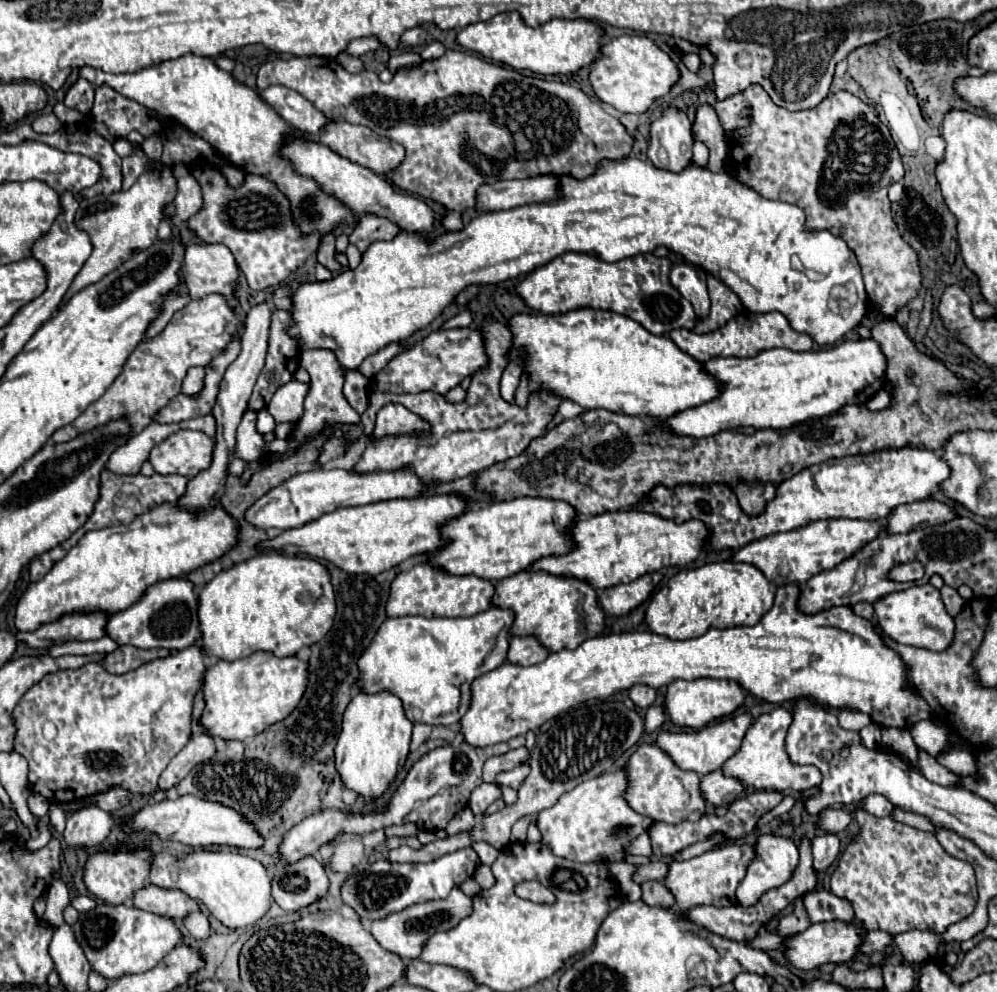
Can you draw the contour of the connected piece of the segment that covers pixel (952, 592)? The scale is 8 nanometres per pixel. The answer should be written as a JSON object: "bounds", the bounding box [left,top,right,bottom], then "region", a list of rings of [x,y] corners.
{"bounds":[941,585,965,617],"region":[[[947,585],[941,589],[941,599],[943,599],[943,603],[945,603],[945,607],[947,607],[947,613],[949,613],[951,617],[955,617],[955,615],[963,609],[963,603],[965,603],[965,599],[959,597],[957,589],[947,587]]]}

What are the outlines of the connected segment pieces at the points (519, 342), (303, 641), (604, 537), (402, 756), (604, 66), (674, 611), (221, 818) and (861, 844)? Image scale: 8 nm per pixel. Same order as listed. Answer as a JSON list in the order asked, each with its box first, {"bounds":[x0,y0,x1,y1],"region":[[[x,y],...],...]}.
[{"bounds":[509,309,723,419],"region":[[[575,309],[571,313],[565,313],[565,315],[515,315],[511,321],[509,321],[509,329],[511,333],[515,333],[515,349],[511,349],[511,355],[525,355],[527,361],[525,361],[525,369],[531,373],[531,381],[533,383],[539,383],[541,389],[545,391],[551,391],[551,393],[557,393],[565,399],[571,399],[575,403],[579,403],[581,407],[585,409],[607,409],[607,411],[613,411],[613,413],[623,413],[623,415],[633,415],[633,417],[643,417],[643,415],[649,415],[649,417],[659,417],[659,419],[669,419],[685,409],[693,409],[693,407],[699,407],[703,403],[709,403],[713,399],[717,399],[723,391],[723,383],[713,377],[711,373],[707,373],[703,369],[703,363],[699,363],[697,359],[693,359],[691,355],[687,355],[685,351],[681,351],[669,337],[665,335],[653,335],[649,333],[645,327],[641,327],[637,321],[625,317],[625,315],[619,315],[619,313],[611,313],[611,311],[595,311],[595,309]]]},{"bounds":[199,553,337,661],"region":[[[263,553],[221,571],[199,593],[199,621],[203,629],[203,649],[209,657],[235,661],[255,651],[271,651],[277,657],[295,655],[301,647],[321,641],[333,625],[337,613],[331,573],[311,557]]]},{"bounds":[531,509,711,589],"region":[[[627,509],[595,515],[589,519],[579,519],[571,537],[575,541],[575,551],[561,557],[545,557],[537,561],[531,569],[541,569],[553,575],[577,577],[591,583],[595,589],[607,589],[621,583],[631,583],[645,573],[659,571],[663,567],[683,567],[697,559],[701,549],[707,545],[711,531],[701,519],[689,519],[675,523],[657,513]]]},{"bounds":[335,691,413,797],"region":[[[357,691],[343,713],[343,729],[335,747],[335,765],[347,789],[363,797],[379,797],[395,779],[399,763],[407,761],[413,723],[405,717],[403,703],[389,691]]]},{"bounds":[589,35,681,113],"region":[[[623,35],[609,39],[603,45],[603,57],[593,63],[589,81],[595,95],[623,113],[645,113],[651,103],[671,91],[681,79],[677,63],[645,35]]]},{"bounds":[645,561,777,639],"region":[[[717,561],[699,569],[679,571],[669,583],[659,589],[645,611],[645,625],[649,631],[667,639],[693,639],[703,635],[707,629],[755,625],[767,609],[771,609],[777,587],[749,563]]]},{"bounds":[123,795,263,849],"region":[[[183,795],[175,801],[165,799],[161,803],[145,805],[139,813],[135,813],[133,821],[123,827],[125,831],[129,829],[149,829],[161,839],[173,839],[181,841],[189,847],[209,847],[209,845],[229,845],[229,847],[239,847],[239,849],[261,849],[263,847],[263,837],[257,831],[257,827],[245,819],[239,811],[233,807],[227,807],[217,801],[205,801],[195,795]]]},{"bounds":[831,809,977,935],"region":[[[857,809],[859,833],[843,851],[837,869],[831,875],[831,893],[849,899],[855,909],[855,917],[867,925],[867,929],[881,929],[891,935],[905,933],[909,929],[929,929],[943,933],[949,925],[965,919],[973,913],[977,901],[975,871],[967,861],[955,859],[943,851],[933,833],[921,833],[909,825],[903,825],[891,817],[875,817]]]}]

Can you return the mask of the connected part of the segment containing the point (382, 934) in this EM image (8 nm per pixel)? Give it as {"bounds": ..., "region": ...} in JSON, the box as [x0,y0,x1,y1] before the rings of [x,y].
{"bounds":[371,887,473,959],"region":[[[455,887],[447,899],[439,899],[439,901],[425,901],[425,903],[417,903],[411,905],[403,911],[391,913],[385,919],[377,919],[371,923],[371,933],[373,937],[385,947],[391,949],[393,953],[399,953],[403,959],[417,959],[423,951],[423,945],[427,943],[427,939],[439,931],[449,931],[453,927],[457,927],[459,921],[463,921],[465,917],[469,917],[473,913],[473,901],[471,897],[467,897],[459,887]]]}

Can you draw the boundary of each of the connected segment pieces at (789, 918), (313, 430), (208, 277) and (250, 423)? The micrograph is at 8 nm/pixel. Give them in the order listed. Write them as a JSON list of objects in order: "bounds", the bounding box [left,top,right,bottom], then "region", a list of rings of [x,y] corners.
[{"bounds":[777,899,811,935],"region":[[[797,899],[793,911],[787,913],[787,915],[783,915],[783,917],[779,919],[777,933],[781,933],[781,935],[799,935],[799,933],[803,933],[809,925],[811,925],[811,921],[809,921],[807,909],[805,909],[805,905],[803,905],[803,899]]]},{"bounds":[289,349,361,451],"region":[[[307,349],[299,355],[301,367],[305,367],[311,375],[311,387],[305,397],[305,413],[303,417],[293,425],[293,431],[289,435],[289,451],[297,451],[307,439],[317,437],[327,425],[359,425],[361,417],[359,413],[349,405],[349,401],[343,395],[345,385],[345,369],[339,365],[337,355],[329,349]]]},{"bounds":[185,245,237,307],"region":[[[189,245],[185,255],[185,283],[193,299],[211,293],[223,293],[233,307],[237,299],[233,283],[237,281],[237,263],[225,245]]]},{"bounds":[233,413,265,463],"region":[[[245,413],[237,427],[237,443],[235,443],[233,457],[245,463],[255,461],[265,447],[263,435],[257,433],[255,429],[255,419],[257,419],[257,413]]]}]

